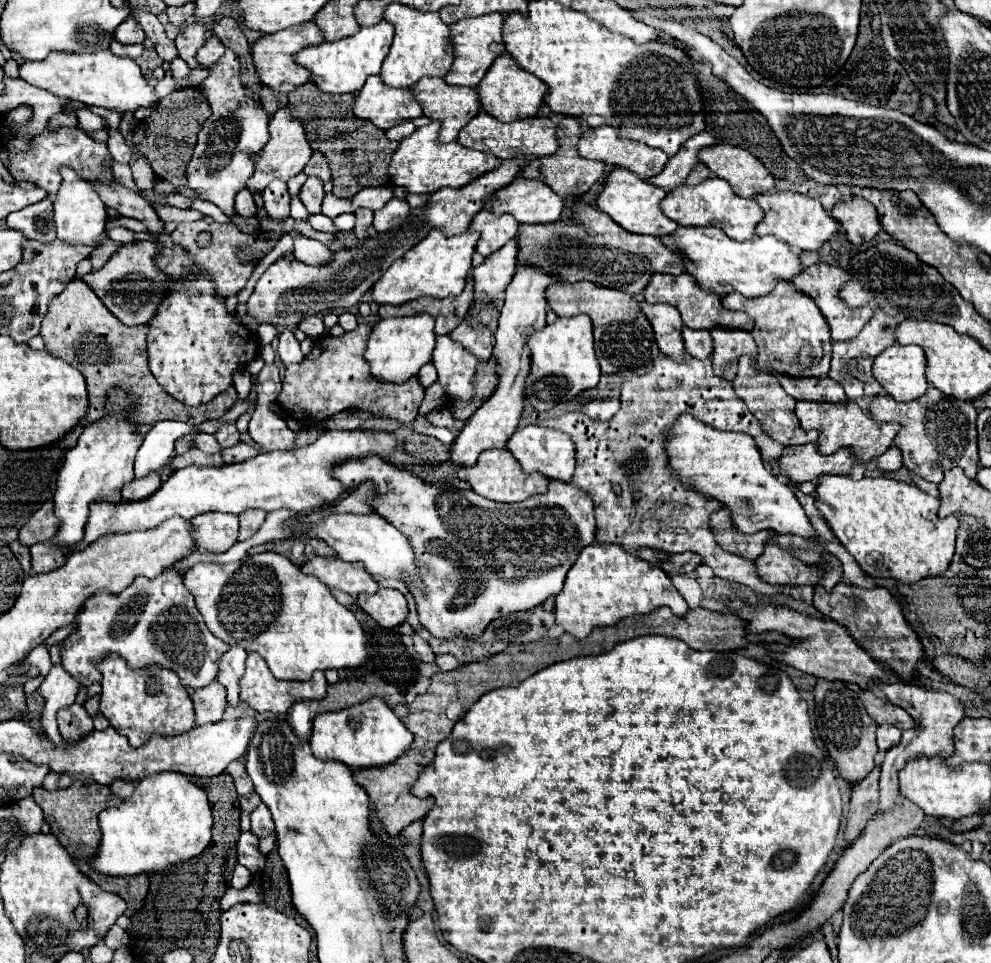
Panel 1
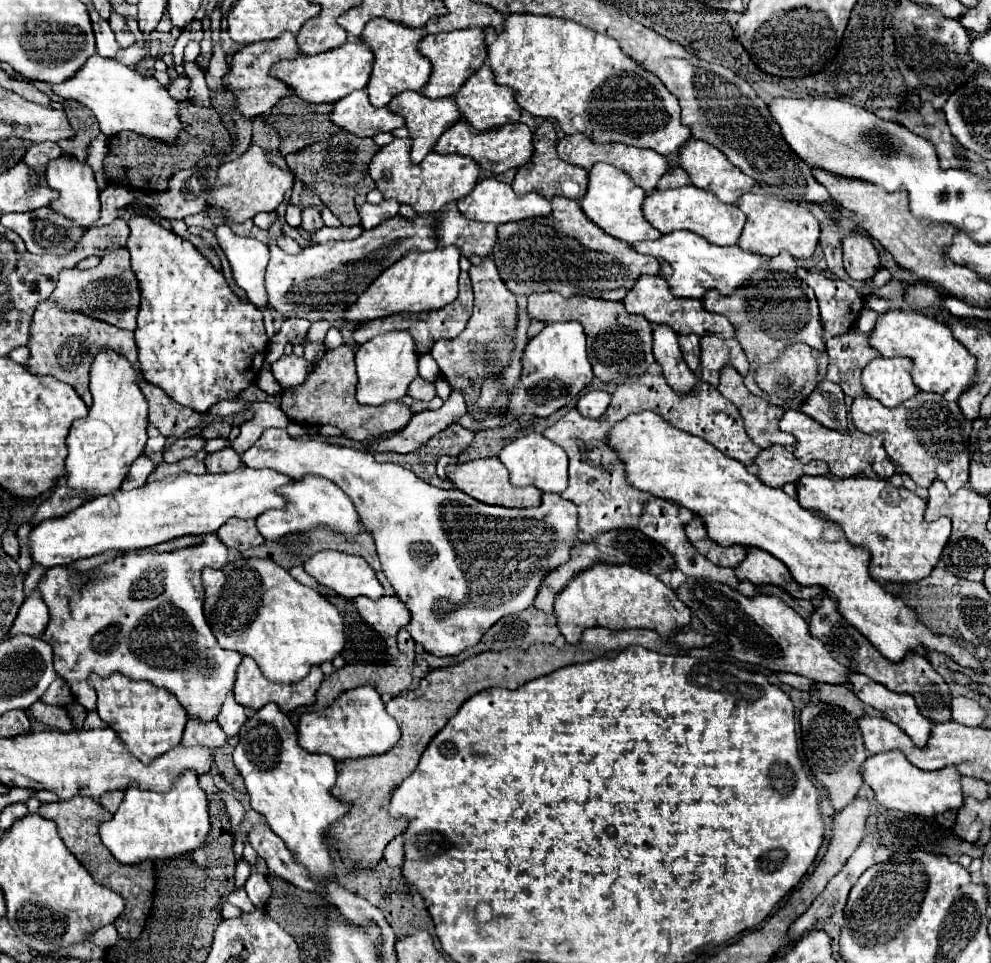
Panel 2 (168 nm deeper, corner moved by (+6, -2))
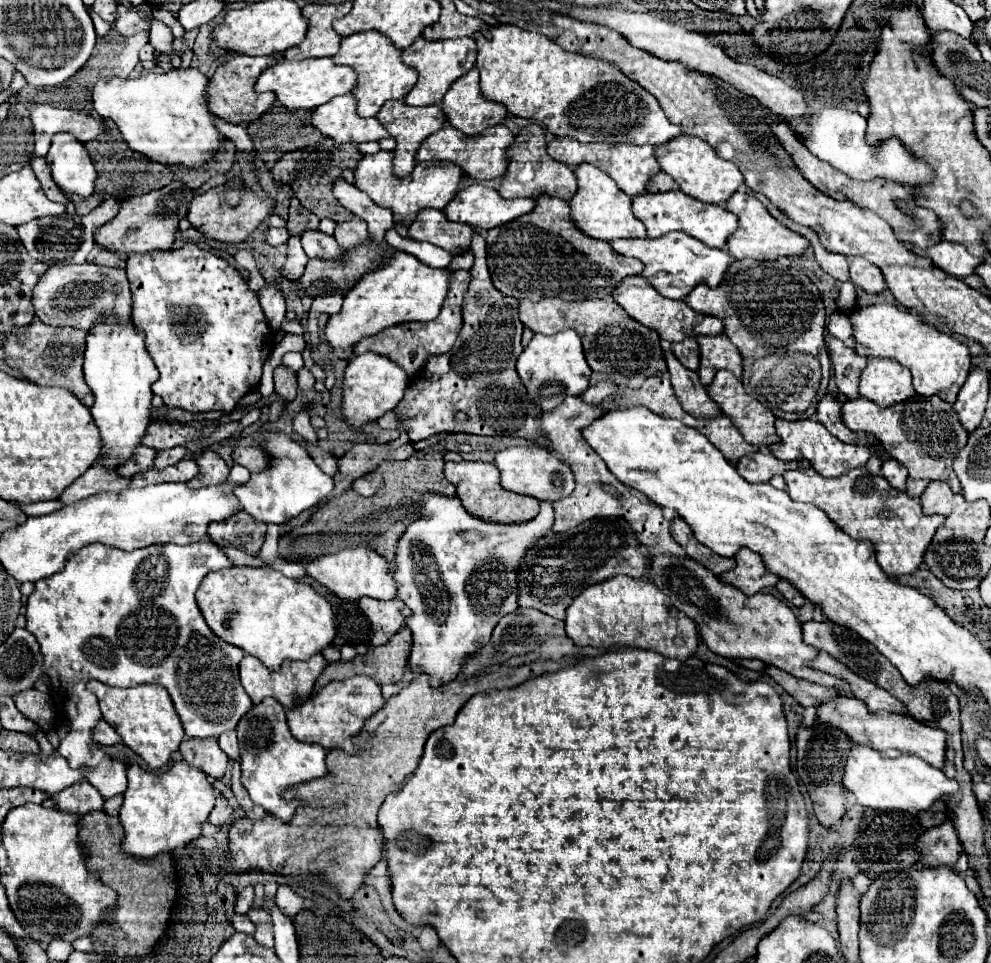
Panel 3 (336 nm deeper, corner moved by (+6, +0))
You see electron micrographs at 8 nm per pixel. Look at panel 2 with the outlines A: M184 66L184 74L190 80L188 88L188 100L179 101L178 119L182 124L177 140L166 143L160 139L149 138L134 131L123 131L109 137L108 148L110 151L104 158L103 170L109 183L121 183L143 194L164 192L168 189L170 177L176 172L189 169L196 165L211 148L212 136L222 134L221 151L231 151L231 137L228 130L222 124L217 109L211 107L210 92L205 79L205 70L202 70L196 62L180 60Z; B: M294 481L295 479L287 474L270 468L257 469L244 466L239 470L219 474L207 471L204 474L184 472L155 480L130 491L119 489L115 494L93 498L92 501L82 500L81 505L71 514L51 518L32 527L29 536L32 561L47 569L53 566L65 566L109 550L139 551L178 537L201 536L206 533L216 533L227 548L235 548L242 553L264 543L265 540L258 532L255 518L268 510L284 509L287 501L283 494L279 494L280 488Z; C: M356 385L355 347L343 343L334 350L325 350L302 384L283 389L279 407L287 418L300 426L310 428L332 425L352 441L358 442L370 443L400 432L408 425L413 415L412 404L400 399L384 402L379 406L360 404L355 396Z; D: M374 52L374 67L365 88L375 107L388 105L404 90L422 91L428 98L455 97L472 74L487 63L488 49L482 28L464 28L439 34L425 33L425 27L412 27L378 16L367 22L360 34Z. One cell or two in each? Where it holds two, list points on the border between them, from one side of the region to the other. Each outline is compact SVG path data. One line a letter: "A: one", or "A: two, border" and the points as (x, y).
A: two, border (188, 99), (198, 105), (210, 108)
B: two, border (254, 519), (232, 517), (216, 532)
C: one
D: two, border (425, 33), (419, 41), (418, 48), (431, 64), (431, 71), (422, 90)

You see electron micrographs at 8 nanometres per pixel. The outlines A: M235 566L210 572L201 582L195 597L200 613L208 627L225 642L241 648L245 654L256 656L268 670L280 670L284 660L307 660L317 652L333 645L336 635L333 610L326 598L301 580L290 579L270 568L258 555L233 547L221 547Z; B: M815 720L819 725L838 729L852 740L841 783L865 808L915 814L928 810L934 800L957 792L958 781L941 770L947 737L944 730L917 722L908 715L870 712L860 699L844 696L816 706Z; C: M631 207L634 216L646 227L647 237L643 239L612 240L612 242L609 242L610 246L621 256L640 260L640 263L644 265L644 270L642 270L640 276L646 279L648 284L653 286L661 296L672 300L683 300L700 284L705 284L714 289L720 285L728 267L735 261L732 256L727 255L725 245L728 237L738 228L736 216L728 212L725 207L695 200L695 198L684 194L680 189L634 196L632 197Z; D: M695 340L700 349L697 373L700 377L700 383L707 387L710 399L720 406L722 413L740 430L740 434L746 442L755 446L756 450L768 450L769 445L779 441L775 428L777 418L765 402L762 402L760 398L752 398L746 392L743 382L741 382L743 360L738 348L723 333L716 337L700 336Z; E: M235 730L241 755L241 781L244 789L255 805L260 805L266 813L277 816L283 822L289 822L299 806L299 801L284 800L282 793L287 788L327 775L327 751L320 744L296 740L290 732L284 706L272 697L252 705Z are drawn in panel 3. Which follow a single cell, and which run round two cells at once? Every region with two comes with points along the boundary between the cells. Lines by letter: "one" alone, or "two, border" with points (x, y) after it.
A: two, border (235, 565), (251, 566), (267, 566)
B: two, border (853, 743), (872, 747), (888, 758), (902, 754), (916, 755), (940, 769)
C: two, border (647, 237), (658, 237), (668, 231), (678, 230), (695, 237), (709, 247), (725, 249)
D: two, border (740, 379), (727, 369), (722, 368), (706, 386)
E: one

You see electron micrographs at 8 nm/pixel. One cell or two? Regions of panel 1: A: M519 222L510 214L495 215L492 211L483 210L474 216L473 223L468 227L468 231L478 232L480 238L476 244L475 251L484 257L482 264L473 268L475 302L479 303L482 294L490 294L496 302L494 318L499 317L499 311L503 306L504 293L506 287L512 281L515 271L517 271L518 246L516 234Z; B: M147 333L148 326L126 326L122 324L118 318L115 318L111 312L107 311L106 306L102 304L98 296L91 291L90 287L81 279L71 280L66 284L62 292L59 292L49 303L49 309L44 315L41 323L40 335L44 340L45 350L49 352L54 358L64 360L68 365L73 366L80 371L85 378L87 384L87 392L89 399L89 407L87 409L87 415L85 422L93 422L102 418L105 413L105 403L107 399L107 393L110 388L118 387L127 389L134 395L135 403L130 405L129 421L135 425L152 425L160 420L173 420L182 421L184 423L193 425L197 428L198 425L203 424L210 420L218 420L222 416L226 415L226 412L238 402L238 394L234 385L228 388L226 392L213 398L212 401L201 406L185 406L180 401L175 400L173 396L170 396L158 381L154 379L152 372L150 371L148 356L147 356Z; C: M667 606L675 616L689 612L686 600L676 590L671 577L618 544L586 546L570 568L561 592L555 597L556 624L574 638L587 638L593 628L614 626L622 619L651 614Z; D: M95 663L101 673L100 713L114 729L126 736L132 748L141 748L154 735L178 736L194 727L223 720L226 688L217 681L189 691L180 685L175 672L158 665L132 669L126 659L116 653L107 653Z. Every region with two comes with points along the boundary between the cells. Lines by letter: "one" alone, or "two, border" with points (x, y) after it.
A: two, border (514, 237), (496, 251), (484, 257)
B: one
C: one
D: two, border (189, 691), (188, 695), (192, 702), (195, 726)

